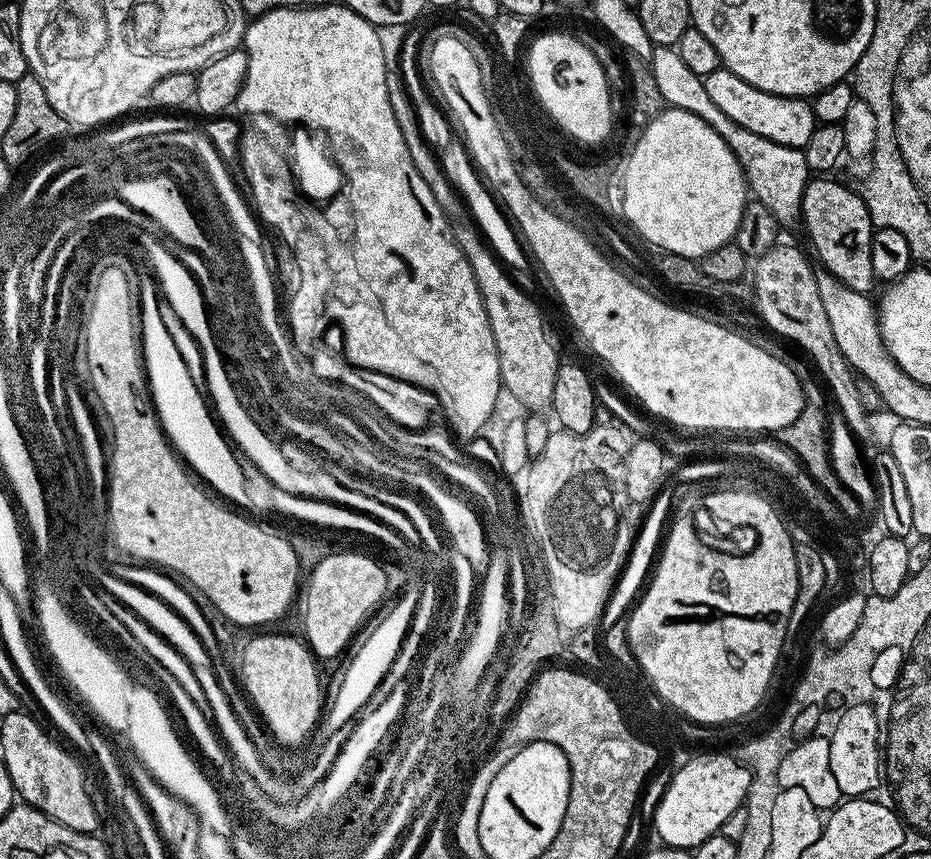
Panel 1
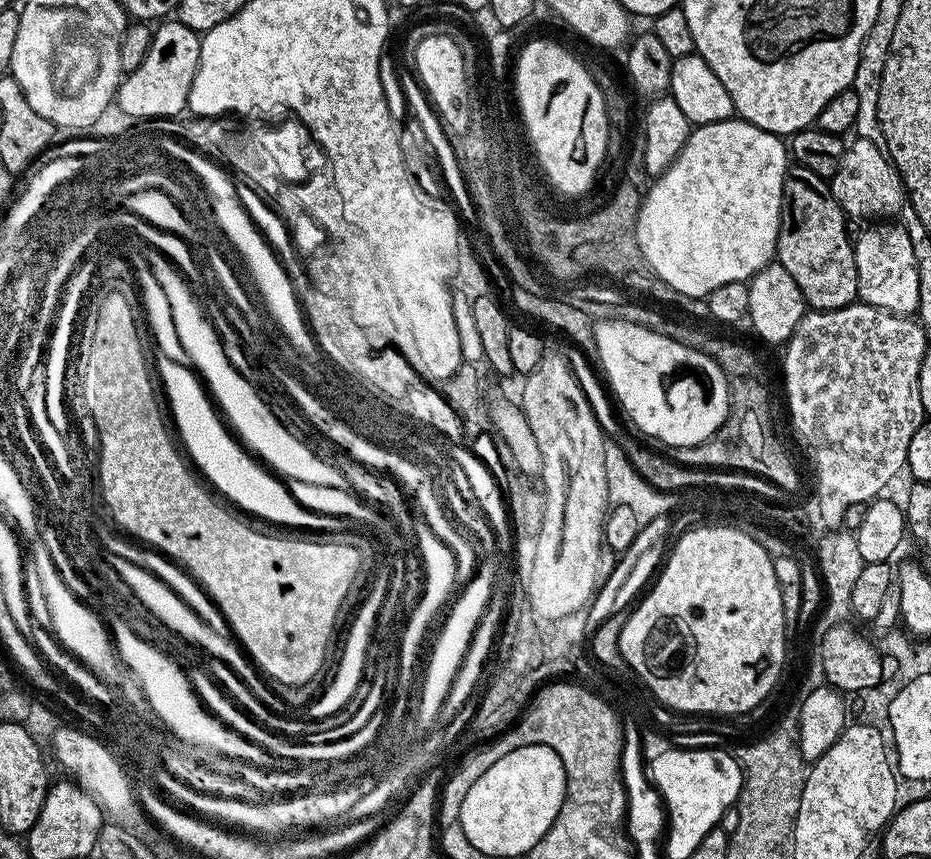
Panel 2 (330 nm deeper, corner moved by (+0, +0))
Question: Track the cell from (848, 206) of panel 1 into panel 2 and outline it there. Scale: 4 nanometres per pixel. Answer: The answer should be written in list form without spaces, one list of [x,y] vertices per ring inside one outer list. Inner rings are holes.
[[[789,167],[784,176],[776,256],[779,264],[790,270],[790,278],[798,282],[798,290],[802,290],[809,309],[845,308],[857,299],[856,254],[844,222],[846,215],[835,200],[828,180],[805,168]]]

